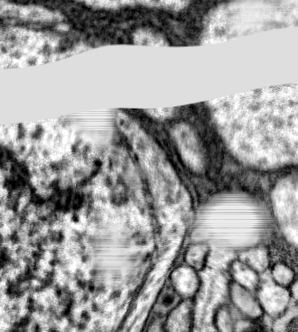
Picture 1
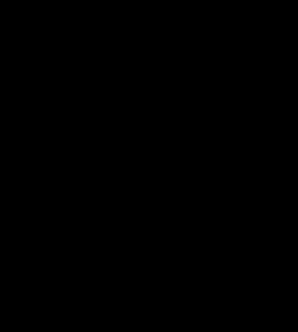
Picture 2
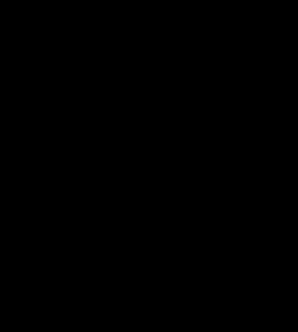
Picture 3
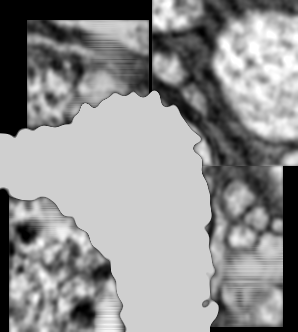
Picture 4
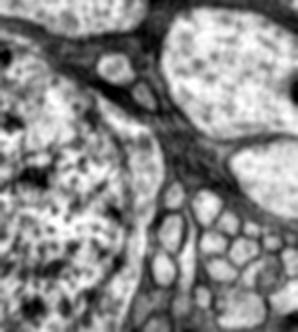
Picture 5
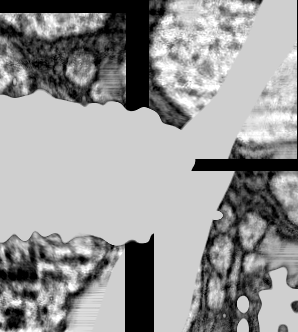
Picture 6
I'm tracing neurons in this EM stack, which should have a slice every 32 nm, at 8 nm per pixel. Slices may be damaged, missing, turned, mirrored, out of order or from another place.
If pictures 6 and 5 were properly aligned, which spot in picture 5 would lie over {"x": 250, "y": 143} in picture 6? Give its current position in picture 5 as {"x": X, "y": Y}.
{"x": 212, "y": 136}

